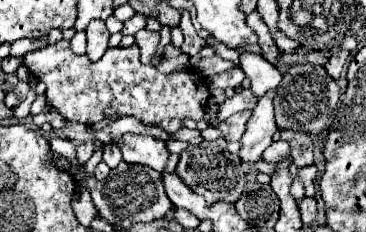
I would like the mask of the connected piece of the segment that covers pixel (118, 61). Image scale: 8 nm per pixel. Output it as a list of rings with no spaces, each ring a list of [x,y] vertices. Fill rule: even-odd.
[[[62,39],[54,45],[26,53],[24,65],[36,79],[48,85],[48,105],[56,107],[56,111],[66,121],[78,121],[84,125],[98,123],[112,115],[134,115],[142,123],[156,125],[168,133],[174,133],[182,127],[184,119],[204,119],[202,105],[210,97],[208,83],[202,75],[192,69],[182,69],[166,75],[152,65],[142,65],[140,49],[136,45],[128,49],[108,49],[100,61],[92,63],[86,55],[74,55],[70,43]]]

